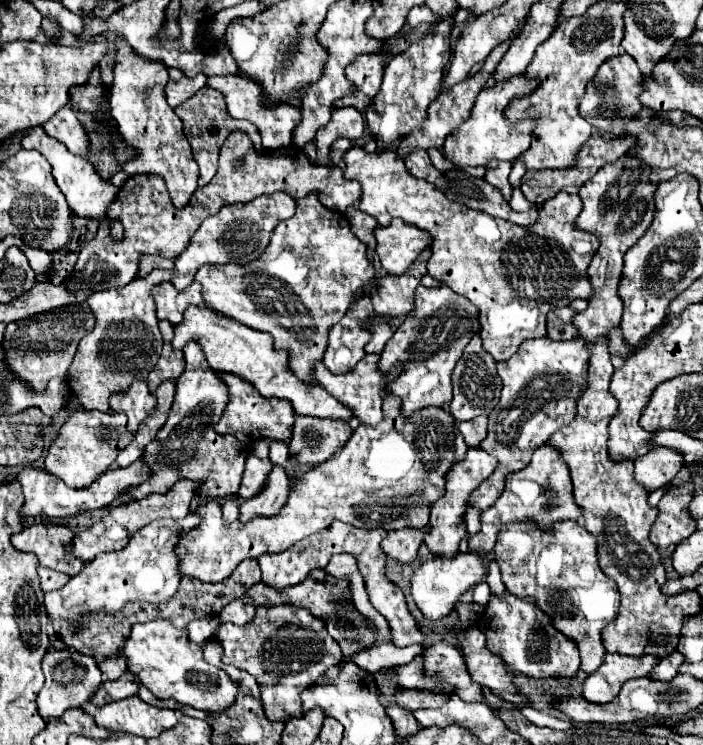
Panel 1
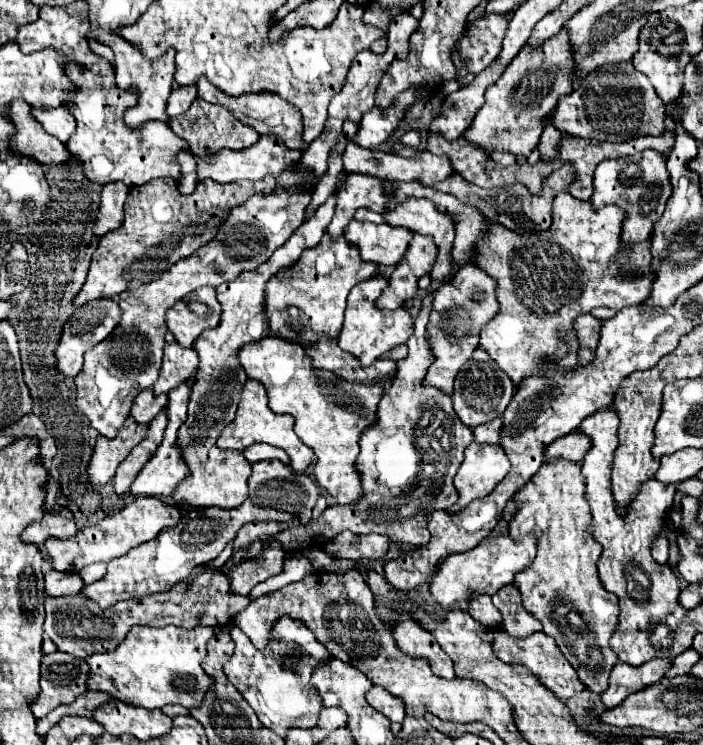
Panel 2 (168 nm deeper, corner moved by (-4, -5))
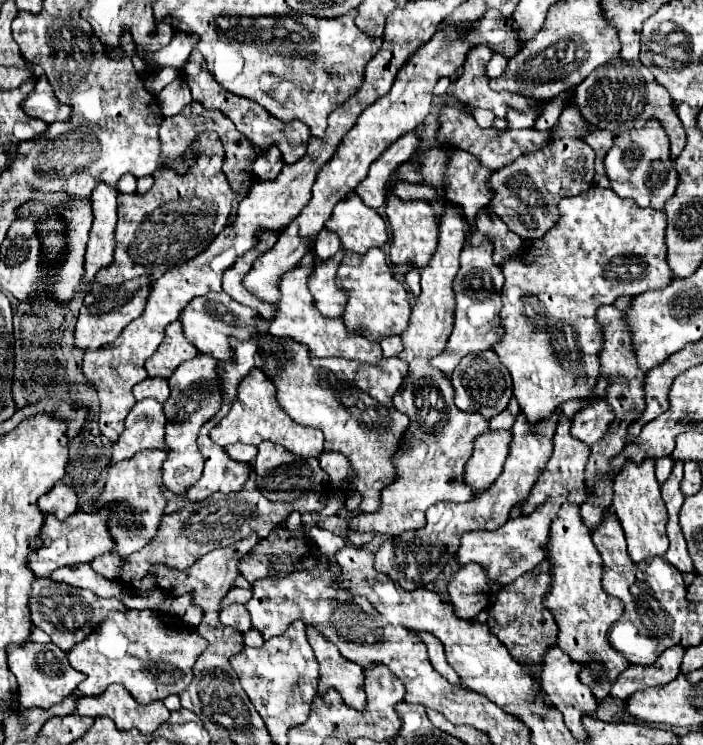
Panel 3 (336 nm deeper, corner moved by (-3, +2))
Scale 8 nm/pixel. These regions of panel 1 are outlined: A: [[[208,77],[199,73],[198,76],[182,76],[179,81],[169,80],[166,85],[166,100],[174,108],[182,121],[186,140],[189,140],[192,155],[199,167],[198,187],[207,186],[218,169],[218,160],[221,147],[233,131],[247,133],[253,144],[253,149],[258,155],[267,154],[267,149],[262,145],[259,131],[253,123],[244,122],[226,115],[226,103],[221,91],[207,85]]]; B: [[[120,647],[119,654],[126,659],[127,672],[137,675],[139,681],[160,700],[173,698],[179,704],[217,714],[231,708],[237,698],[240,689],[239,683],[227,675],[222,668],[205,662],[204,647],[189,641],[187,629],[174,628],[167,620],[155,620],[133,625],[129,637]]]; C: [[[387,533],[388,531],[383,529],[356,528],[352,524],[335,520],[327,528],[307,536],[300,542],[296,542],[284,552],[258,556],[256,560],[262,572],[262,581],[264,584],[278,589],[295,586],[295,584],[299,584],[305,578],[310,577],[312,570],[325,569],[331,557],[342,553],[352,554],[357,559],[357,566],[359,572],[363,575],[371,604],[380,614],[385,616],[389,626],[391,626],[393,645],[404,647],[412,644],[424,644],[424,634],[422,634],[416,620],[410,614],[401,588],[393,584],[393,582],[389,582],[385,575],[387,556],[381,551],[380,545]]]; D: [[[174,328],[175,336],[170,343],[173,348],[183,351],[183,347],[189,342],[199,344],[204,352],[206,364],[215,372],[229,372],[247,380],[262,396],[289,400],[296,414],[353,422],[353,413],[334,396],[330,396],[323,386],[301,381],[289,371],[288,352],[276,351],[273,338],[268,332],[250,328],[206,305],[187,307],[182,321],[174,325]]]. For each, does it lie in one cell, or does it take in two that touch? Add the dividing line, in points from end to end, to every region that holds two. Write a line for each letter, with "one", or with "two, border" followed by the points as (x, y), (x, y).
A: two, border (206, 85), (190, 98), (175, 109)
B: one
C: one
D: one

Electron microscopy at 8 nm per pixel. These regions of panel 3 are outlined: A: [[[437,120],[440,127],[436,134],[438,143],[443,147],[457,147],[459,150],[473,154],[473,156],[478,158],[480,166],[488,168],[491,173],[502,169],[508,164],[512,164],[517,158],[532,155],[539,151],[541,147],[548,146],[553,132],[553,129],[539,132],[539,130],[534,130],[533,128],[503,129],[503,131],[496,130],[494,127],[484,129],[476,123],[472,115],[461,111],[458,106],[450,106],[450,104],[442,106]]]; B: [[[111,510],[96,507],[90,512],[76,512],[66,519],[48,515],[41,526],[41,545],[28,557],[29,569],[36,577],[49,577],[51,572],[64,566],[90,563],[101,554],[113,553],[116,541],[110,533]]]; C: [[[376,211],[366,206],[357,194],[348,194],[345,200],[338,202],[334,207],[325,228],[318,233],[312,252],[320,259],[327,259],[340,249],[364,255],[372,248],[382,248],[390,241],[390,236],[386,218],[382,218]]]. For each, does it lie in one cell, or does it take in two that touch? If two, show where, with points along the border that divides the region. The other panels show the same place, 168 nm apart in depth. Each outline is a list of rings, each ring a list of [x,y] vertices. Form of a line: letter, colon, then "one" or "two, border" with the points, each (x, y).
A: one
B: one
C: two, border (325, 228), (332, 231), (338, 237), (341, 248)

